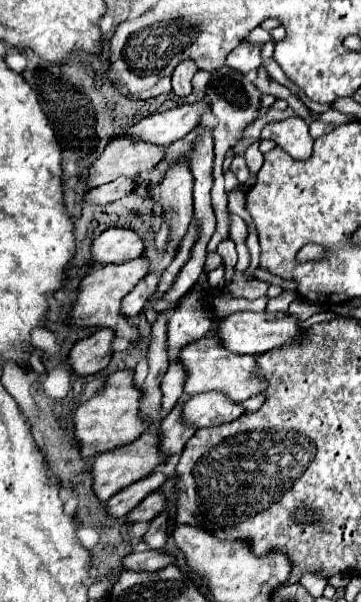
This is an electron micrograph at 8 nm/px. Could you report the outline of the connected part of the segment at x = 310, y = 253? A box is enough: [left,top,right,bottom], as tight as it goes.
[297,244,327,262]

